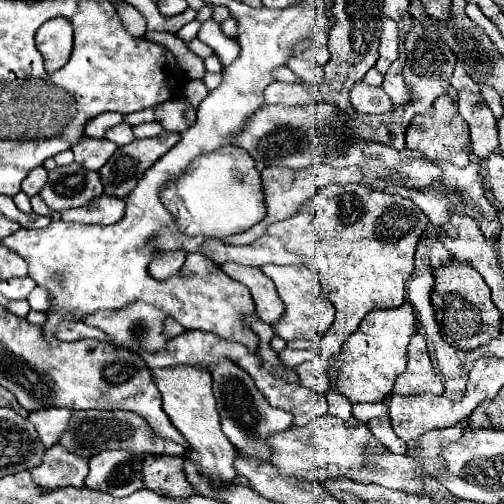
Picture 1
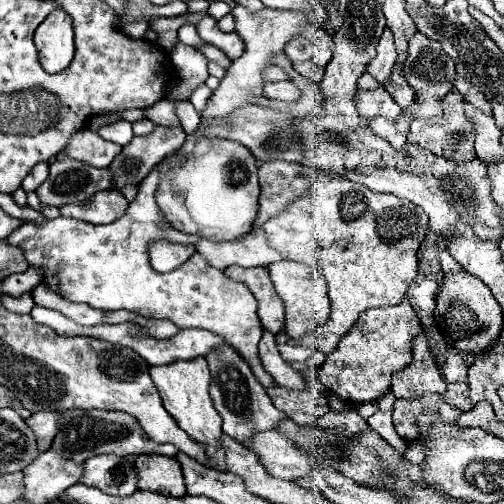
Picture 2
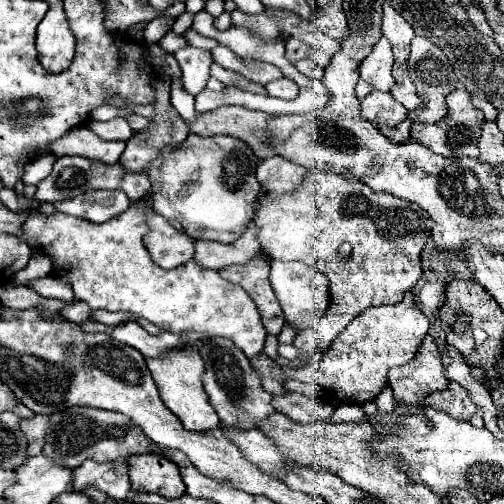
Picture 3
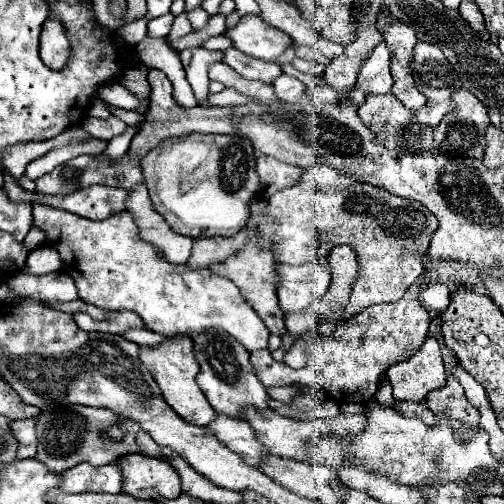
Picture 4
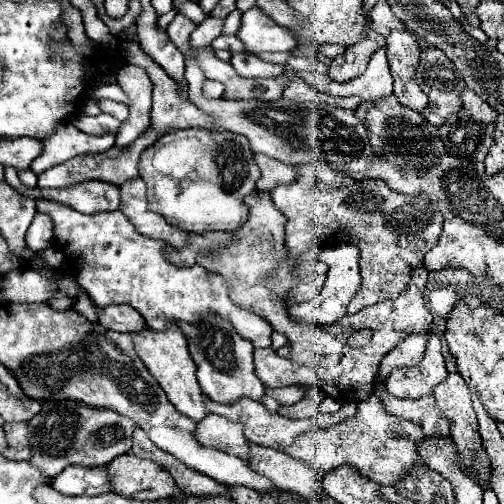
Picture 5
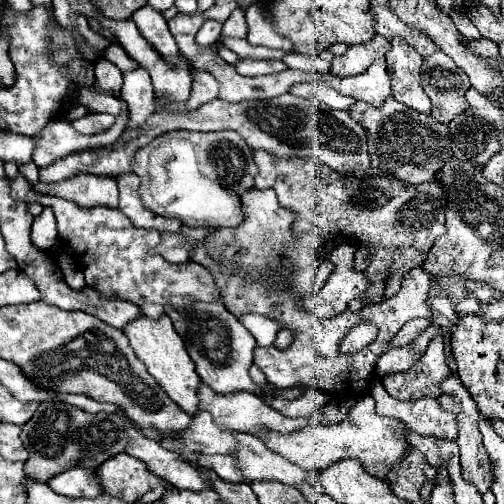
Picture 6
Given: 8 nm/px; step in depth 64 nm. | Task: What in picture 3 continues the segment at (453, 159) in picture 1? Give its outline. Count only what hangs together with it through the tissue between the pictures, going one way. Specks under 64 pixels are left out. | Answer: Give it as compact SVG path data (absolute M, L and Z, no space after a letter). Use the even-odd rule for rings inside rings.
M454 90L454 92L450 92L446 96L446 104L448 104L448 114L440 122L436 122L436 124L414 122L412 130L410 130L410 138L414 138L416 142L424 144L432 152L442 154L446 158L462 158L462 156L478 158L476 140L480 136L480 124L484 122L484 114L472 106L470 94L466 90Z

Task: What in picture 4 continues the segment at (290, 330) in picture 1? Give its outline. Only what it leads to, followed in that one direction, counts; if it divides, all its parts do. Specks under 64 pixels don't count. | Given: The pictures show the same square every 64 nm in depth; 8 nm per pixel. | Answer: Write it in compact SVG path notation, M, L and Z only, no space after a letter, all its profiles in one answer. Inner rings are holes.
M314 262L310 264L276 264L276 292L280 308L286 314L308 310L316 300L324 298L330 284L330 272Z

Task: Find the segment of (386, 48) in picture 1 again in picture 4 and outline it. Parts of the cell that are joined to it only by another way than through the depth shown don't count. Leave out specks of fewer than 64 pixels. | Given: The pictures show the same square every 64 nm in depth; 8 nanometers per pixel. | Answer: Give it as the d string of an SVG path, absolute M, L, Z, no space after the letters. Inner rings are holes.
M380 42L370 58L362 64L354 88L364 90L366 94L390 94L392 92L390 76L390 52L386 42Z

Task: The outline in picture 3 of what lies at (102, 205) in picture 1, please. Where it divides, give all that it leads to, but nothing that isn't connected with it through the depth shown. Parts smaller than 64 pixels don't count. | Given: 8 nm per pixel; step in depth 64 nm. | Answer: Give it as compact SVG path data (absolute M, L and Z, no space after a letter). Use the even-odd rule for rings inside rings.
M92 190L92 192L80 194L72 200L56 202L54 206L58 212L102 224L102 222L108 222L110 218L126 212L130 206L130 200L122 190L116 190L116 192Z

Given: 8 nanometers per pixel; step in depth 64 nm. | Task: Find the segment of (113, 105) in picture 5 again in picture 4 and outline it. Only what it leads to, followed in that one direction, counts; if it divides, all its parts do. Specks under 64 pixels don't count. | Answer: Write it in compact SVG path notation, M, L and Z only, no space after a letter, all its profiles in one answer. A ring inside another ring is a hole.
M110 106L110 112L114 116L118 116L120 120L124 120L128 126L140 126L140 124L144 124L144 116L140 116L138 112L130 112L130 110L122 110L122 108L112 108L112 106Z

